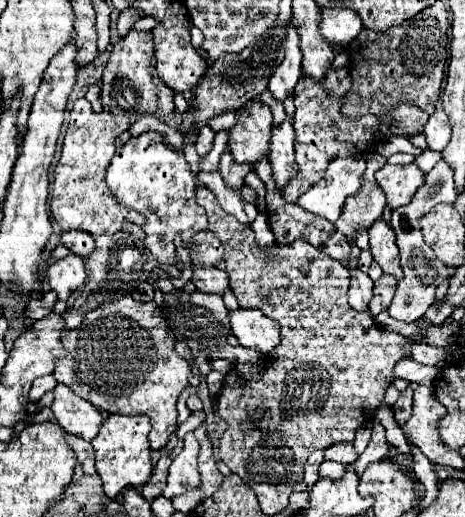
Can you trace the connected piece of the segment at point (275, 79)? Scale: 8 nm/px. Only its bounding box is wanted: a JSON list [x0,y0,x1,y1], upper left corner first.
[268,20,302,102]

